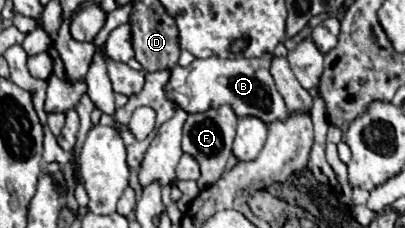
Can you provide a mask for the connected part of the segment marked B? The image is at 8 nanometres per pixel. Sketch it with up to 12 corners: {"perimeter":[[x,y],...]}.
{"perimeter":[[258,58],[174,66],[168,98],[188,114],[228,104],[264,124],[288,120]]}

